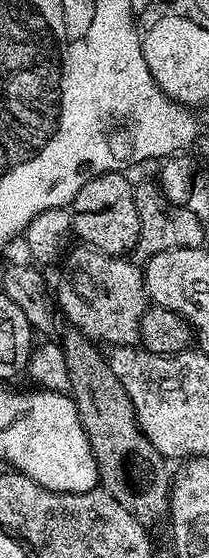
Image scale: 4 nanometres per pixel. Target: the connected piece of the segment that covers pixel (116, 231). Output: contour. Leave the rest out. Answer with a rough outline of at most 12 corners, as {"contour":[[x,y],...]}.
{"contour":[[101,174],[76,192],[72,230],[101,254],[137,247],[133,181]]}

